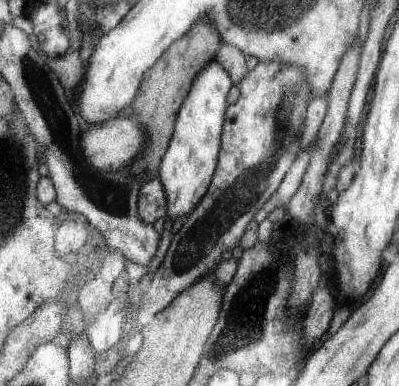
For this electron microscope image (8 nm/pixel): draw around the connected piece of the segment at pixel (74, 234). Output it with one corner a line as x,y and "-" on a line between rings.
71,214
70,218
61,224
57,230
56,246
57,256
62,259
71,252
79,254
81,247
88,242
86,218
79,214

